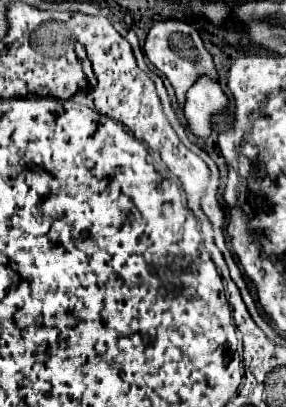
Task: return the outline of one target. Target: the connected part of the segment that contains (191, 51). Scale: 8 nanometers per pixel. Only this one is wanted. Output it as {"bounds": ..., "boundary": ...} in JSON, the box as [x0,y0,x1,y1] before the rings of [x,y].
{"bounds":[145,20,219,110],"boundary":[[[165,20],[155,24],[145,40],[145,56],[151,60],[151,64],[163,72],[163,76],[171,82],[175,96],[177,96],[177,104],[183,110],[185,106],[185,94],[189,90],[189,86],[193,86],[193,82],[197,82],[197,78],[201,74],[209,74],[215,82],[219,80],[217,68],[213,64],[213,56],[209,54],[209,50],[203,46],[203,40],[199,36],[199,32],[187,24],[187,22],[179,22],[179,20]]]}

